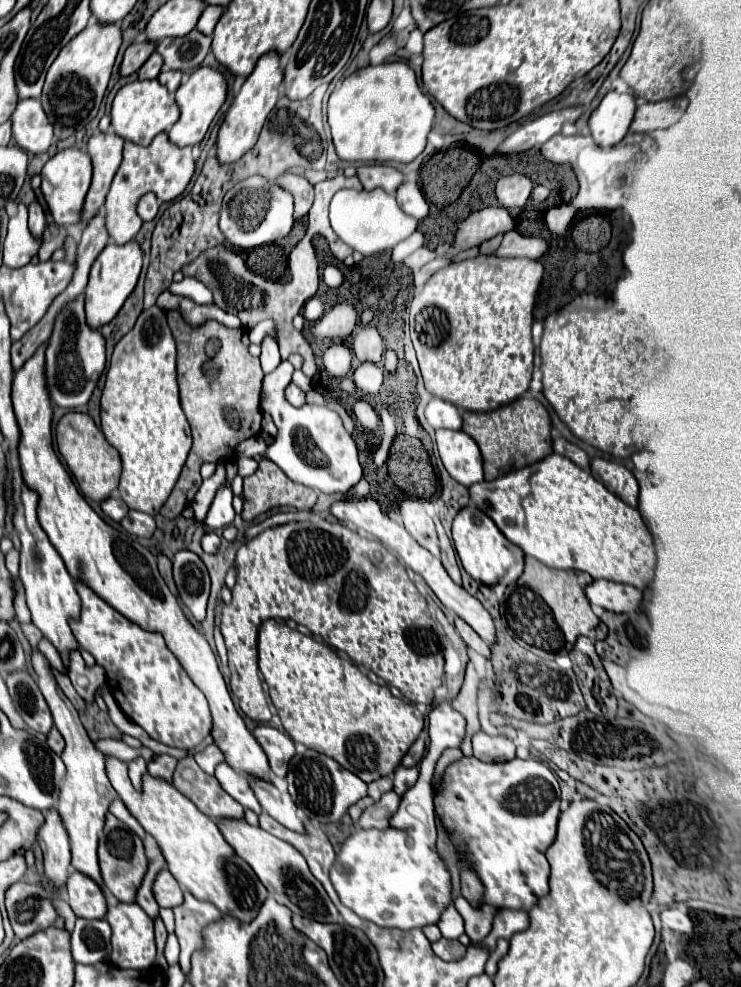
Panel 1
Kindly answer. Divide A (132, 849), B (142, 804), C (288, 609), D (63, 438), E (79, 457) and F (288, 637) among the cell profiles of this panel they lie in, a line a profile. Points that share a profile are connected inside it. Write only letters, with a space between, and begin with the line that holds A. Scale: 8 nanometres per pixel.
A
B
C
D E
F

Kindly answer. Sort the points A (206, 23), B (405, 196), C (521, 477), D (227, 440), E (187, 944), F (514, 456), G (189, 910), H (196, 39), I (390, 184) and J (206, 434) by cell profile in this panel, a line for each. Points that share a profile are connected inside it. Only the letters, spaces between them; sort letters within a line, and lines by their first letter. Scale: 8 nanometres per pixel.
A
B
C
D J
E G
F
H
I

